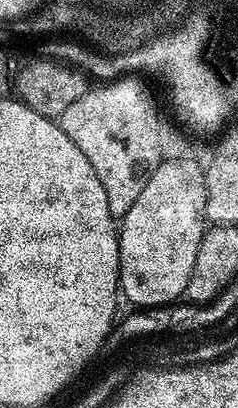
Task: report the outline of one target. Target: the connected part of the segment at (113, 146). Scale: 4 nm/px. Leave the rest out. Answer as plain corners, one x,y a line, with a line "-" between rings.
118,78
93,86
97,88
90,87
59,117
63,134
83,150
95,174
99,174
114,218
125,216
135,206
135,198
139,198
147,178
157,169
157,152
161,152
161,144
157,144
157,116
153,116
157,100
133,79
137,78

